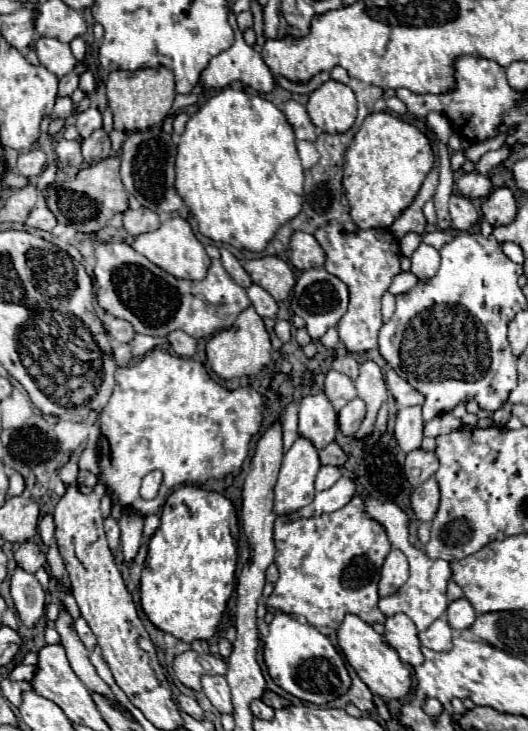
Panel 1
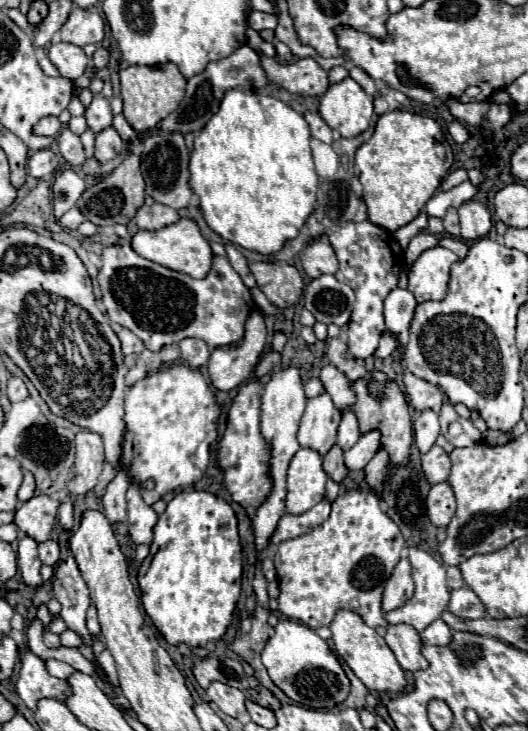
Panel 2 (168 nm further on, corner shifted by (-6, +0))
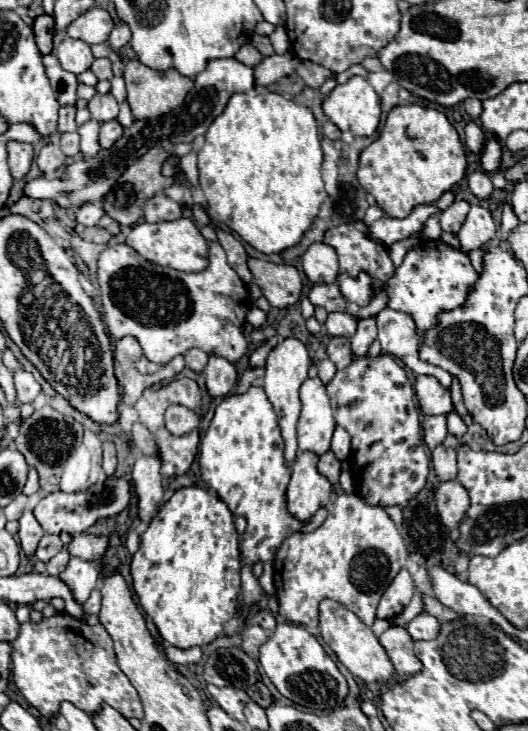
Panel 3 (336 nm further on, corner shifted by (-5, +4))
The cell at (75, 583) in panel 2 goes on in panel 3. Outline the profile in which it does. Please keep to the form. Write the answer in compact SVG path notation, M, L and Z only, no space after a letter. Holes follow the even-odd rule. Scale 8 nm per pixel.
M71 557L71 561L67 563L65 571L59 573L59 579L71 589L73 599L83 605L91 591L97 587L97 579L99 579L99 569L93 563L87 563L85 559L79 557Z

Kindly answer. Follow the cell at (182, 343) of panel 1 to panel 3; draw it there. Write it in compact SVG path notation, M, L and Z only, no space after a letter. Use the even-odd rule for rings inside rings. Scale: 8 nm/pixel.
M193 347L191 351L185 353L185 363L187 363L187 367L191 367L193 371L203 371L205 365L207 365L207 359L209 359L209 355L207 355L205 351L199 351L197 347Z

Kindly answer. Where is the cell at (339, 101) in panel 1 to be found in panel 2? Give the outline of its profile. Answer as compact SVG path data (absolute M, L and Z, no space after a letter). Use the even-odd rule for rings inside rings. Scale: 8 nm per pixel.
M352 77L328 87L320 99L322 119L342 137L356 137L370 127L374 97L368 95Z

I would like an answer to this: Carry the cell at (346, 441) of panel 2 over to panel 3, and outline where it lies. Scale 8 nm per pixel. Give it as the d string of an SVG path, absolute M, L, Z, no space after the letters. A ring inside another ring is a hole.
M343 427L335 429L331 449L339 461L345 461L351 457L351 435L347 435L347 431L343 431Z

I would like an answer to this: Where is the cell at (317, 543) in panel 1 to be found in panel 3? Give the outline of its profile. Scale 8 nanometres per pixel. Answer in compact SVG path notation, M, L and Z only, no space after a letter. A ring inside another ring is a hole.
M331 493L331 501L327 503L327 519L321 527L311 533L293 533L289 535L277 555L275 555L275 587L279 599L279 613L299 625L315 627L319 623L319 603L321 599L333 599L353 611L365 625L373 625L377 603L383 591L389 587L391 579L399 573L399 569L407 561L407 549L403 537L399 535L395 523L389 519L383 507L371 507L363 503L357 493Z

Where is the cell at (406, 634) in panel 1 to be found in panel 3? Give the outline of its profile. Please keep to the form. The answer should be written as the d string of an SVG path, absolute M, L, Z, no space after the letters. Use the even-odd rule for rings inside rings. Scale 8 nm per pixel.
M391 625L379 637L379 641L385 647L387 655L391 657L393 667L399 675L413 675L423 669L423 663L419 663L419 659L413 653L413 639L405 627Z

